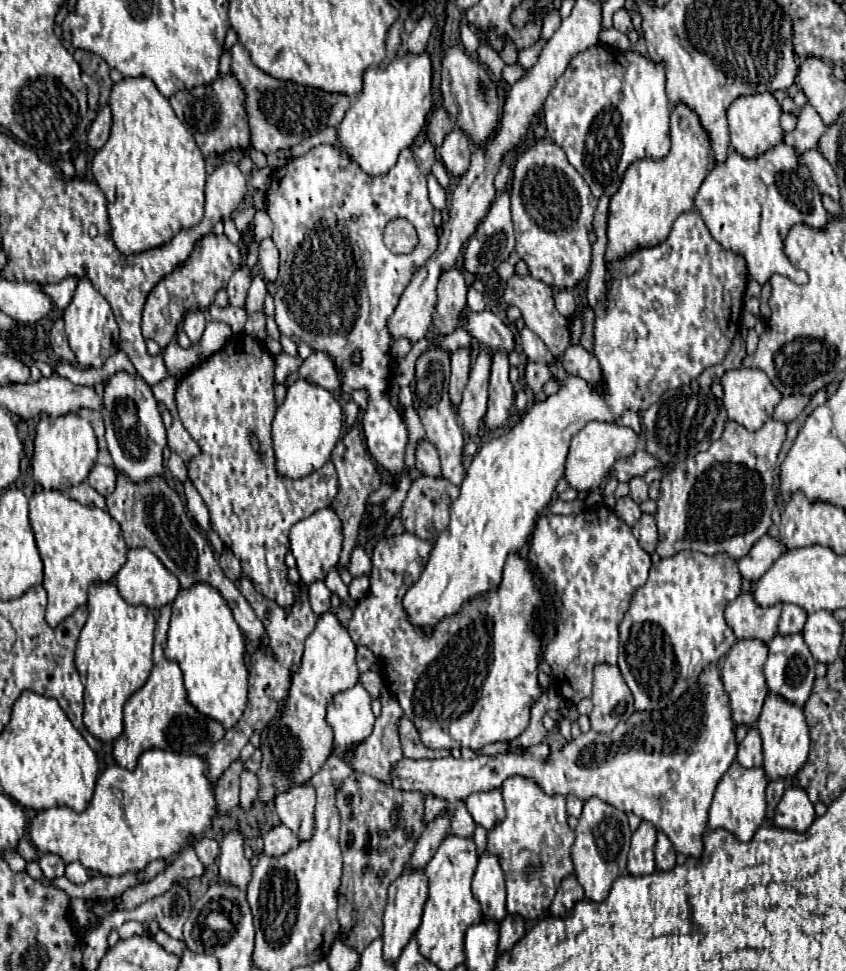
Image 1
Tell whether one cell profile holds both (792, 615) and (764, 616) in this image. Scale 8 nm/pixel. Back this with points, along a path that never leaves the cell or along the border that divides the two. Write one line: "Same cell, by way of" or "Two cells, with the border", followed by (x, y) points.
Two cells, with the border (778, 634), (778, 622), (781, 618), (782, 604)

